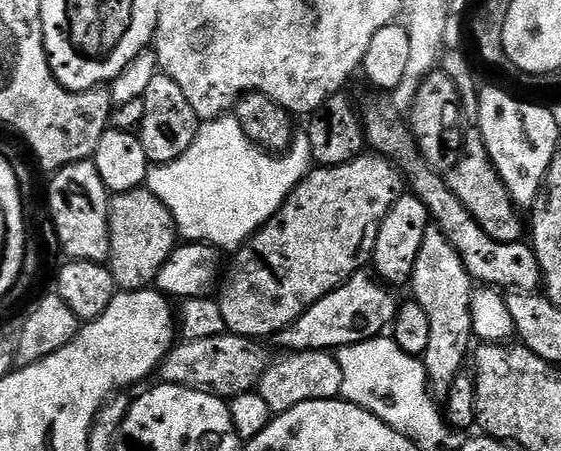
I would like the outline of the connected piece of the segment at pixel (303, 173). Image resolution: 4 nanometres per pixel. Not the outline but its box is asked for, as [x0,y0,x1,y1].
[145,116,312,252]

